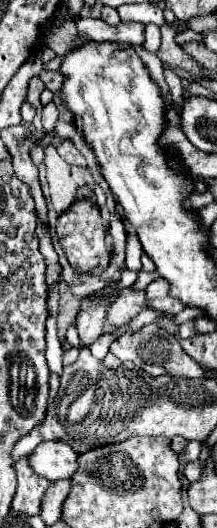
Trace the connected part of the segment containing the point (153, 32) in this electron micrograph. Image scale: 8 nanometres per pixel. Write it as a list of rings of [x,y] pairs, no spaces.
[[[147,24],[145,27],[145,41],[144,43],[156,43],[156,50],[147,50],[149,52],[156,52],[158,50],[158,47],[161,43],[161,35],[160,35],[160,28],[156,26],[155,24]]]

